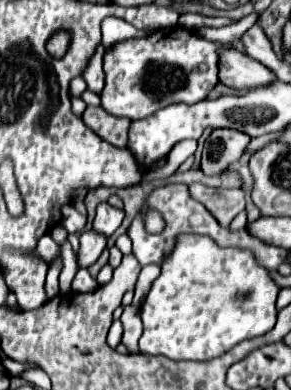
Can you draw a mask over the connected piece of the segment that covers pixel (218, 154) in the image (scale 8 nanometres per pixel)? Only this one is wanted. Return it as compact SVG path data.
M213 129L205 139L201 169L207 175L217 175L227 169L227 165L237 163L251 139L235 129Z

